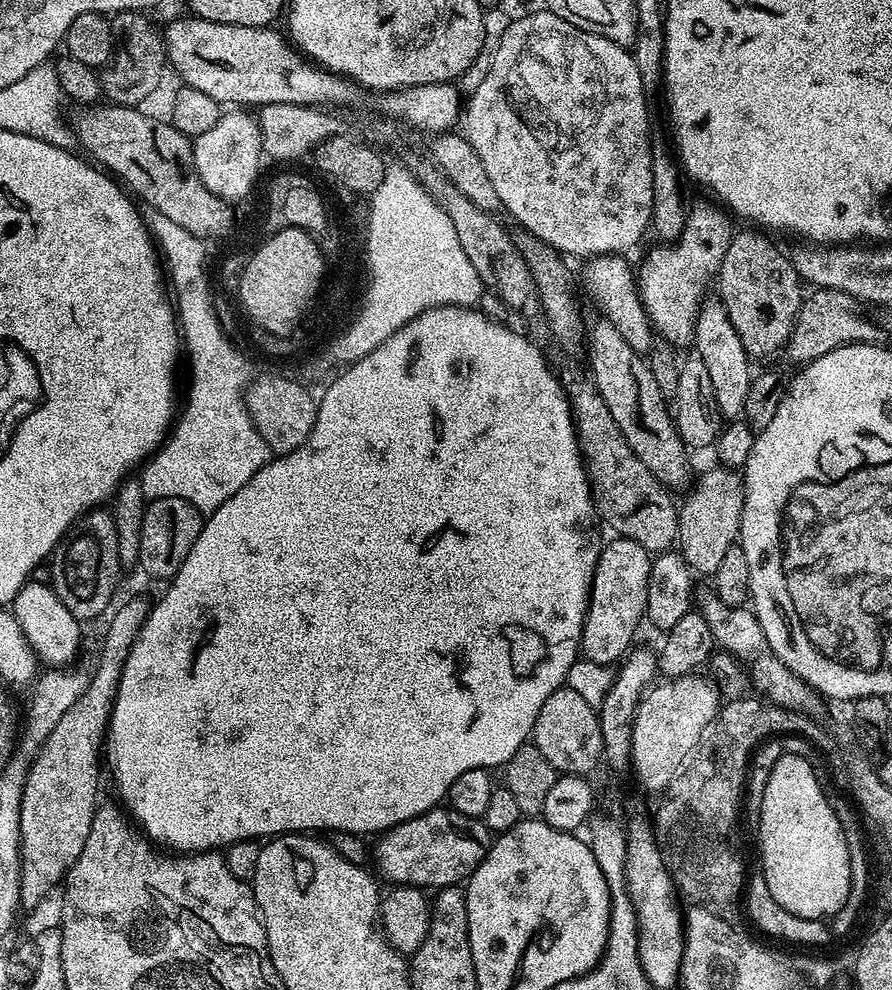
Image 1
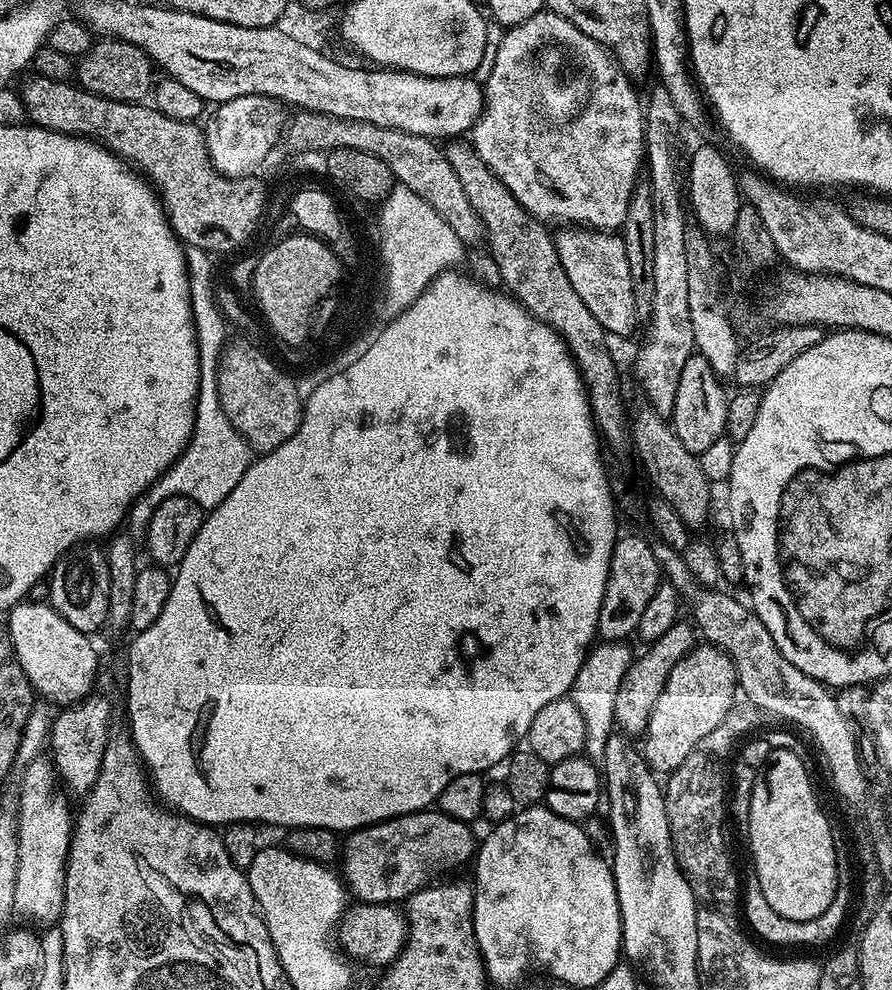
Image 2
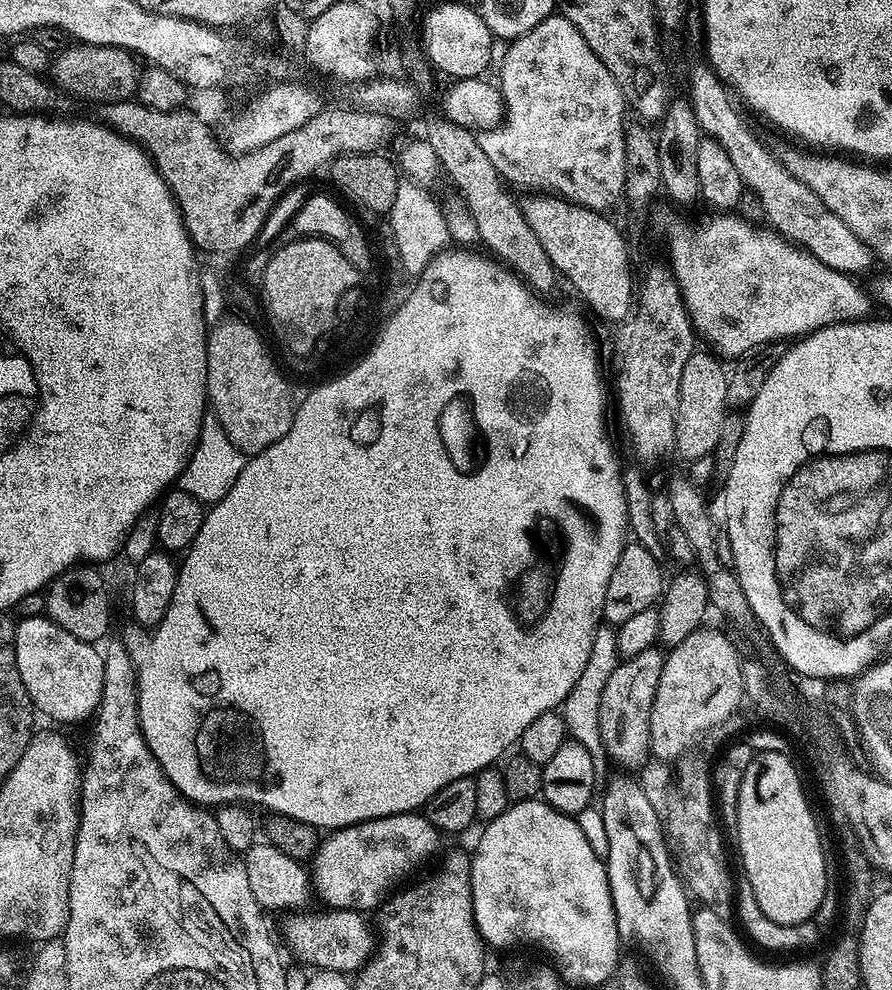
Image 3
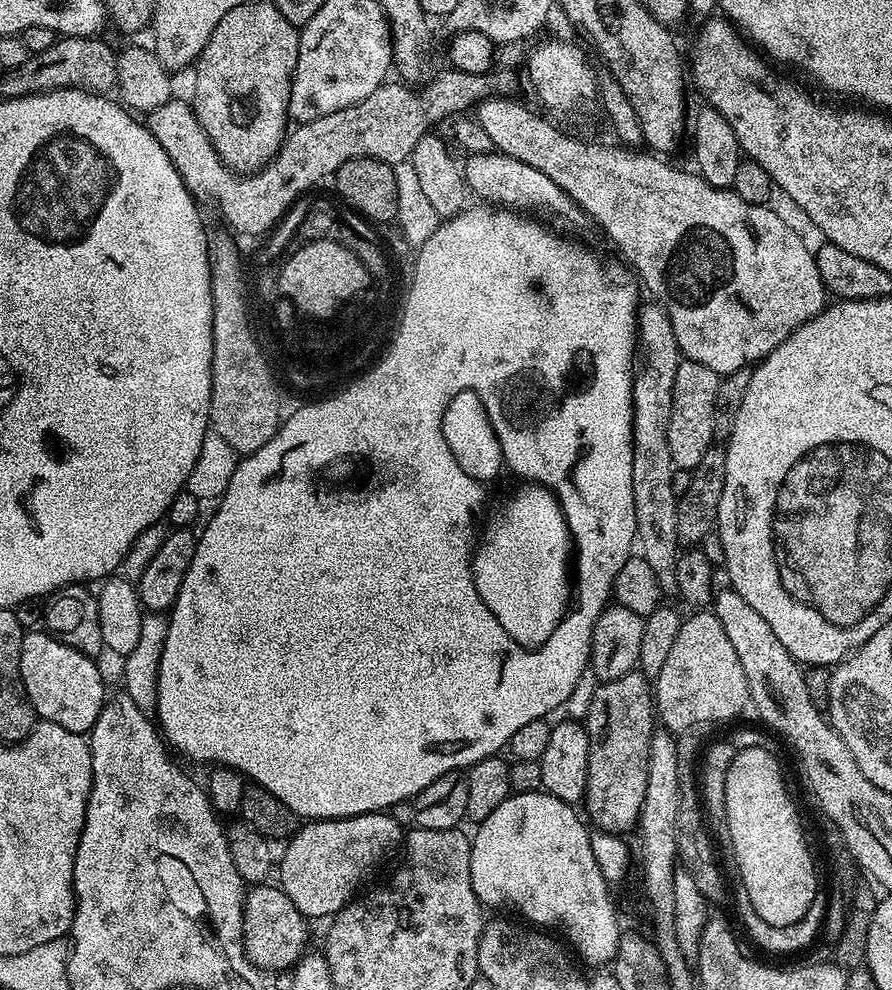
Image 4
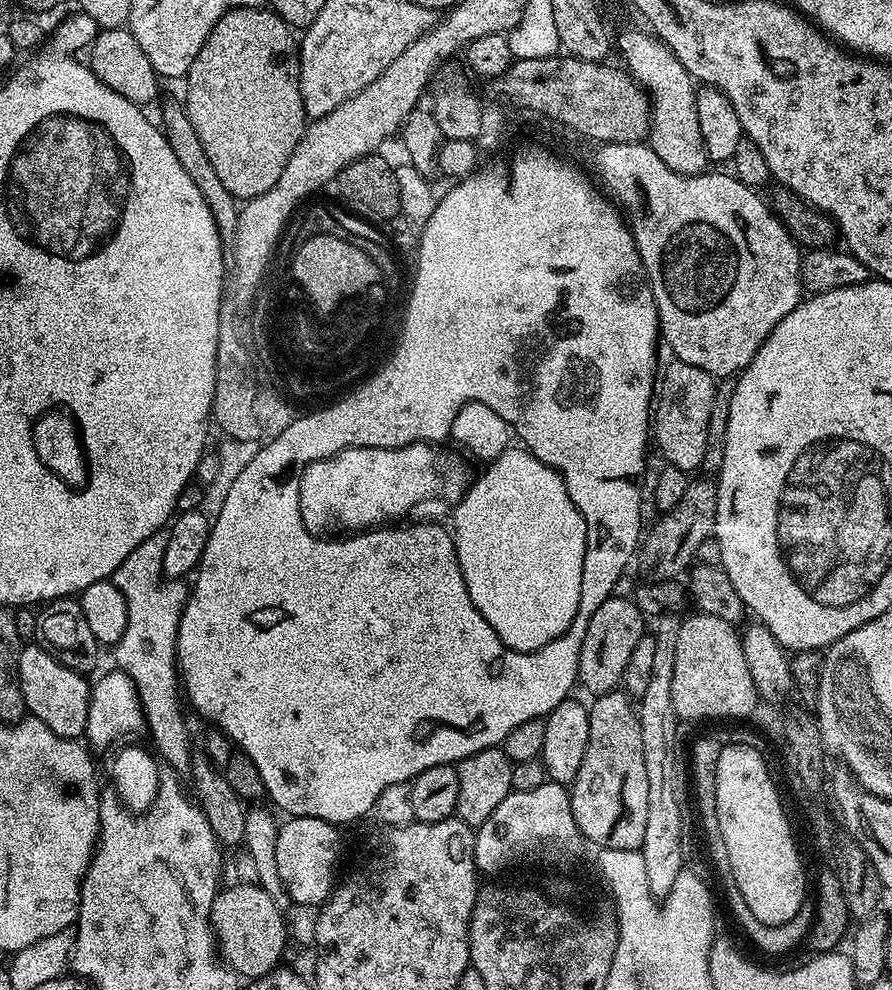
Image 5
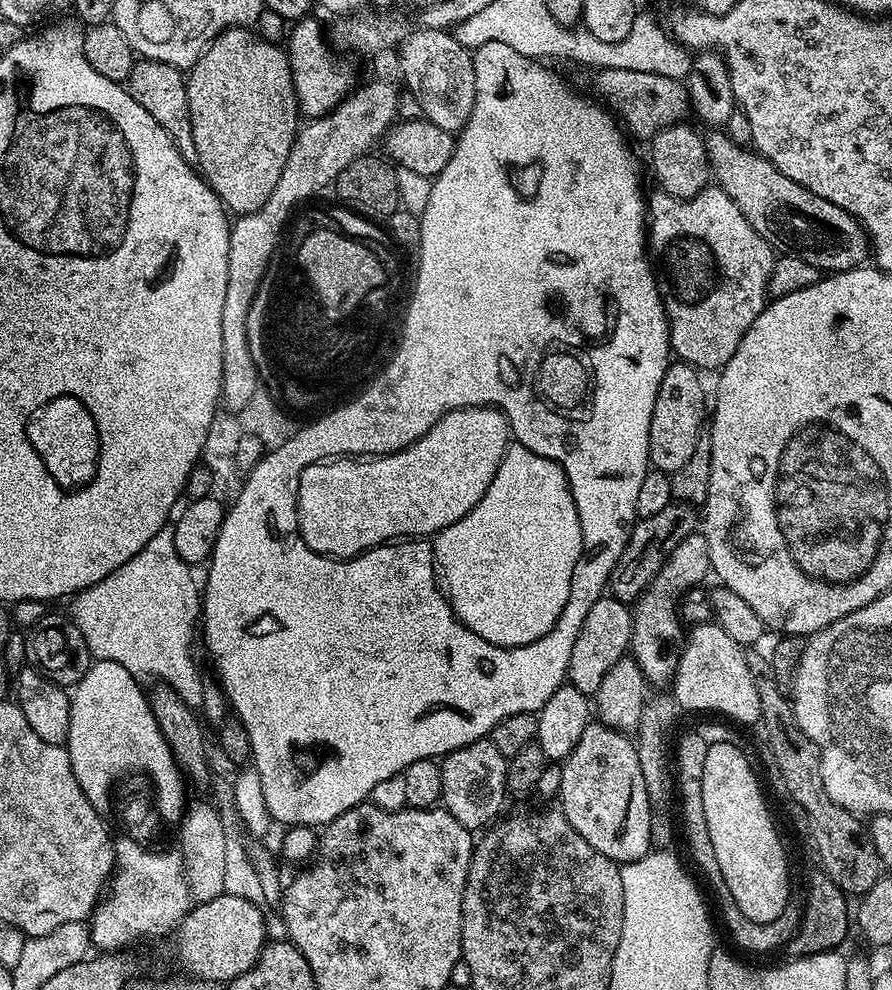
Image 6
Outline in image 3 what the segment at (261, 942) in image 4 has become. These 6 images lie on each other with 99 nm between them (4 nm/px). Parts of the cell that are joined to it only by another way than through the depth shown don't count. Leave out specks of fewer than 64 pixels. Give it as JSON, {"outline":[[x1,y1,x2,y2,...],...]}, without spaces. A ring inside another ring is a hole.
{"outline":[[345,908,335,910,320,910,324,912,304,912,296,910,284,920,284,944,304,964,309,964,309,969,323,970,325,972,343,972,354,974,367,963,374,950,374,934,368,930,364,922,365,917,358,912,351,912]]}

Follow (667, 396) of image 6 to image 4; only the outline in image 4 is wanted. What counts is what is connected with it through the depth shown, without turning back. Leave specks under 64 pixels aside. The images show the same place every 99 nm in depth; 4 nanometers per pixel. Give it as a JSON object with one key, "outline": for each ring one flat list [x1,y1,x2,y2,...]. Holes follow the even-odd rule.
{"outline":[[681,359,678,374,674,374,674,394,672,395,672,409,670,410,670,426,668,427,668,441,670,442,670,458,676,463,677,469,695,470,702,462,702,454,714,444,714,406,720,385,721,376,710,366,702,366,702,362]]}

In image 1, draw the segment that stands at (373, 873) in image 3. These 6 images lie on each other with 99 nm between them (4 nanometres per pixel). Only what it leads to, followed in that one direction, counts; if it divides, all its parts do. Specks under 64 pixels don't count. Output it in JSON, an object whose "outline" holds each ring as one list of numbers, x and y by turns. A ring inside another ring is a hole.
{"outline":[[437,806,418,814,406,822,394,825,379,837,374,844,374,860,381,881,389,880,392,886,419,886,425,890,439,890,467,881,473,870,484,860,490,833,483,823,473,816,463,816,448,806]]}

